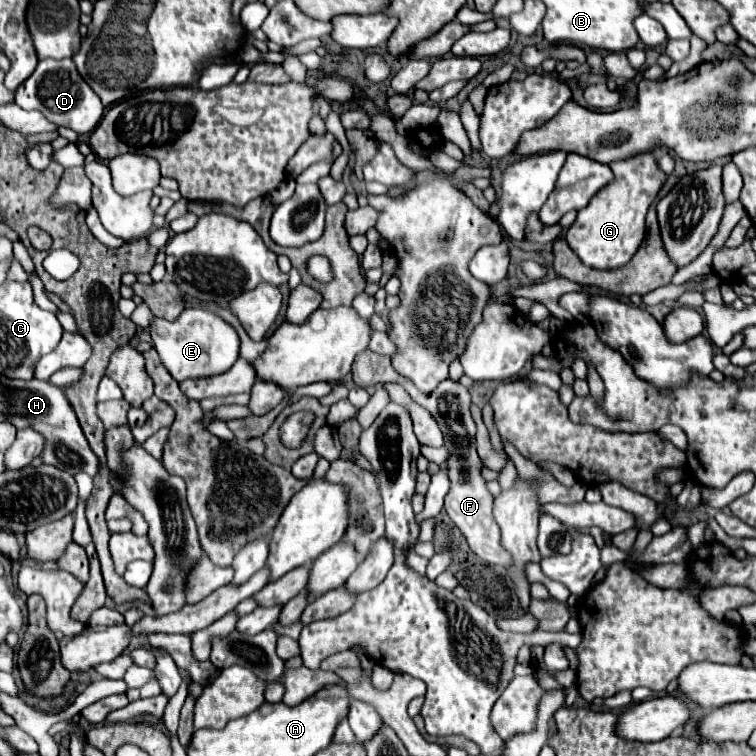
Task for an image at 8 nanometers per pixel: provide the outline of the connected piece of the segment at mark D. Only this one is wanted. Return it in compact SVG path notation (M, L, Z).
M65 58L65 60L59 60L59 62L41 60L37 64L35 72L17 88L15 102L25 110L39 110L49 122L71 128L77 134L91 132L103 116L103 104L101 104L99 96L79 76L71 58Z

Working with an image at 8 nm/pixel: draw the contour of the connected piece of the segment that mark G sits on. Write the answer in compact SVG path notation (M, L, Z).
M641 154L621 162L613 162L609 168L615 174L611 186L605 186L589 202L589 206L577 214L577 220L565 232L565 240L579 256L579 260L595 270L615 270L625 266L625 262L633 258L637 246L641 246L645 238L647 210L667 178L667 174L657 168L657 160L653 154Z

